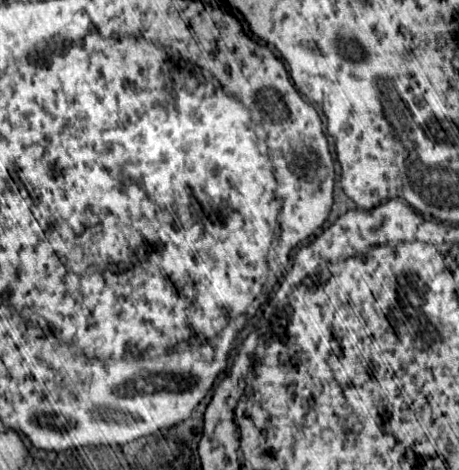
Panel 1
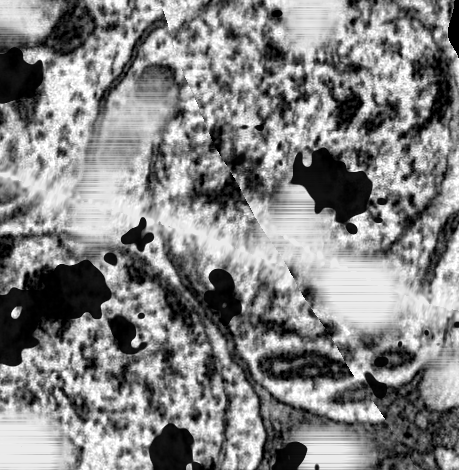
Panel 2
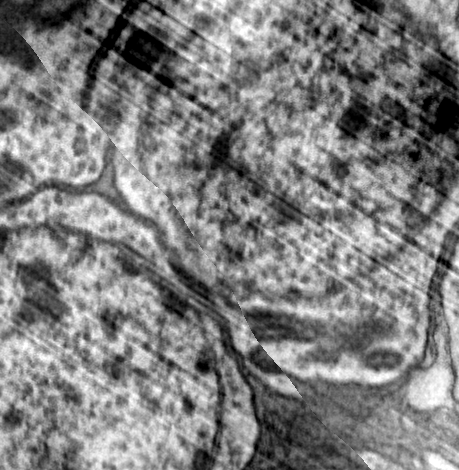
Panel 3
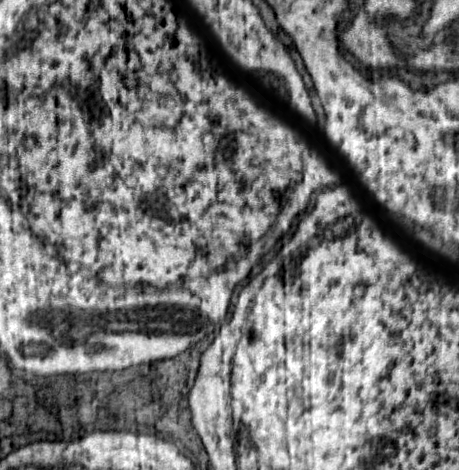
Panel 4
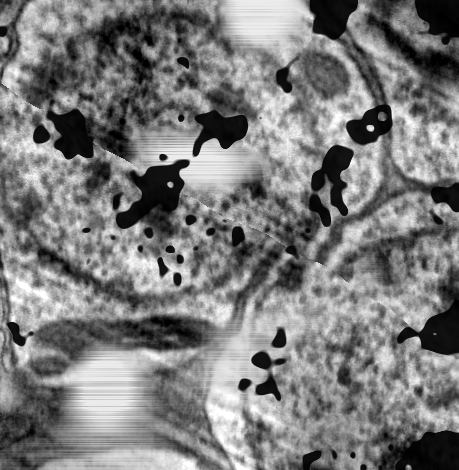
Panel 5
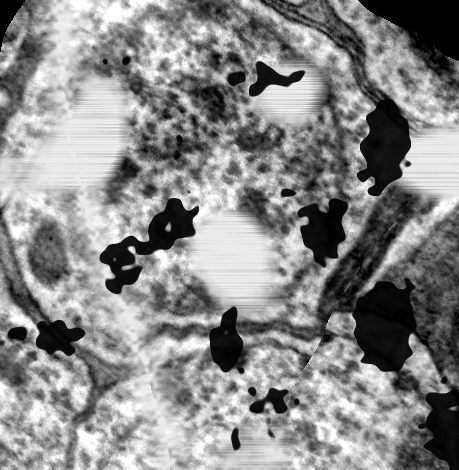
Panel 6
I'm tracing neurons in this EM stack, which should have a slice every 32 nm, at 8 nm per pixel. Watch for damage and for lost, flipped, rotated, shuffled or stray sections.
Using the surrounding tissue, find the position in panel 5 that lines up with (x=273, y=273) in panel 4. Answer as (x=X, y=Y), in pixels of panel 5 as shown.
(x=275, y=282)

